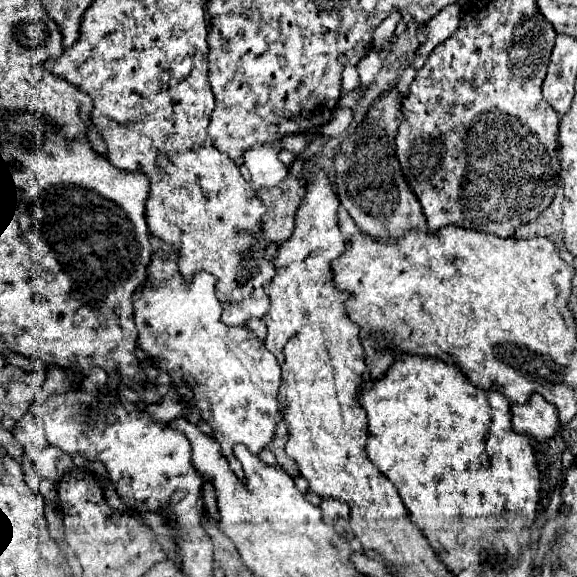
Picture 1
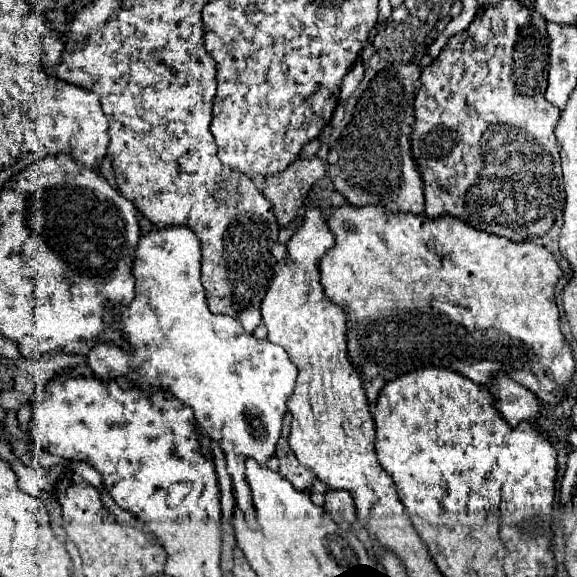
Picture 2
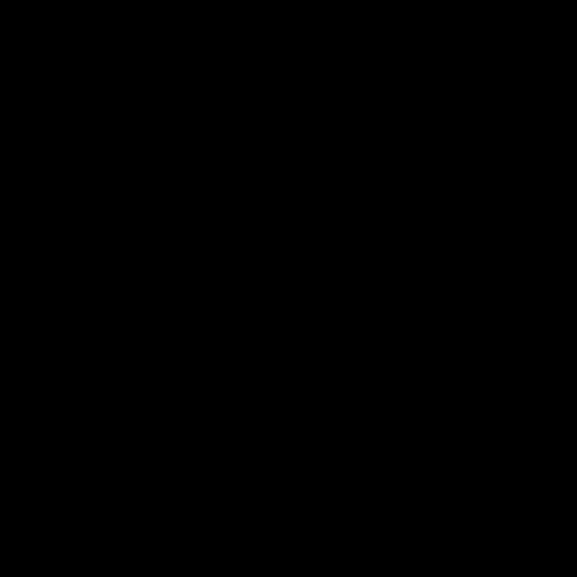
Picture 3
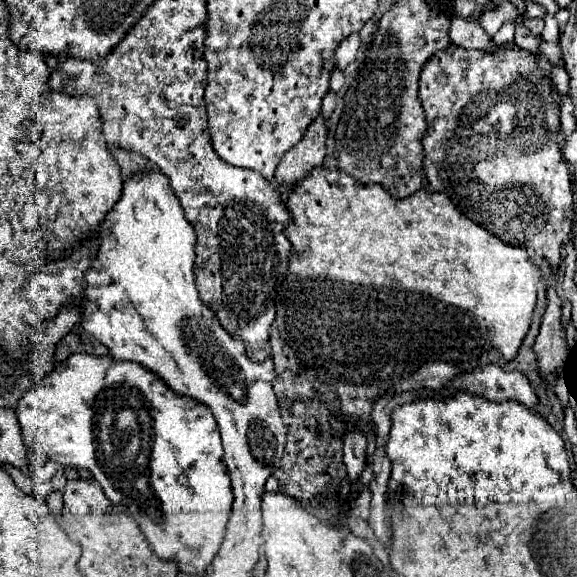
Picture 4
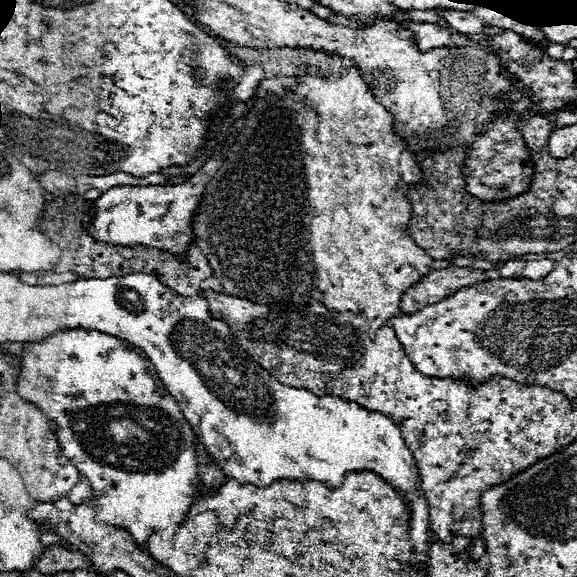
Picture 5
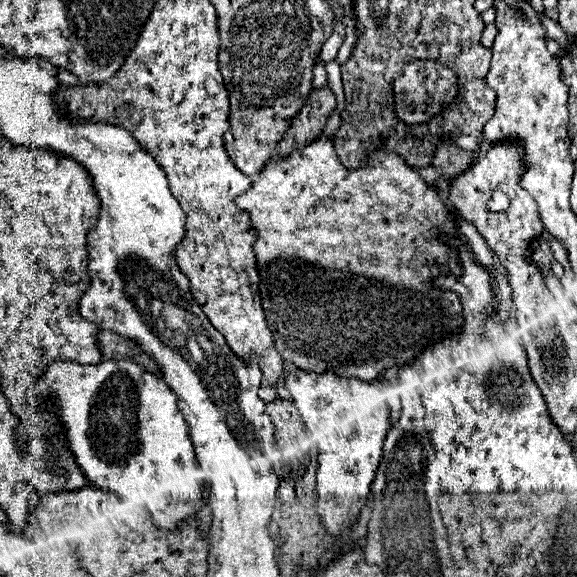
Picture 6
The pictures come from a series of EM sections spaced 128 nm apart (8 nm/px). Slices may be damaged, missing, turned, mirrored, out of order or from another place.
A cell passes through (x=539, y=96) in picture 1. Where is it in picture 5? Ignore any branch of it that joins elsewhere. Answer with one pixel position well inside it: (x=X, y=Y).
(x=445, y=96)

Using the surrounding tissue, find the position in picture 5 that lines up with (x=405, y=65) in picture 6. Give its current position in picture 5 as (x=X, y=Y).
(x=527, y=196)

